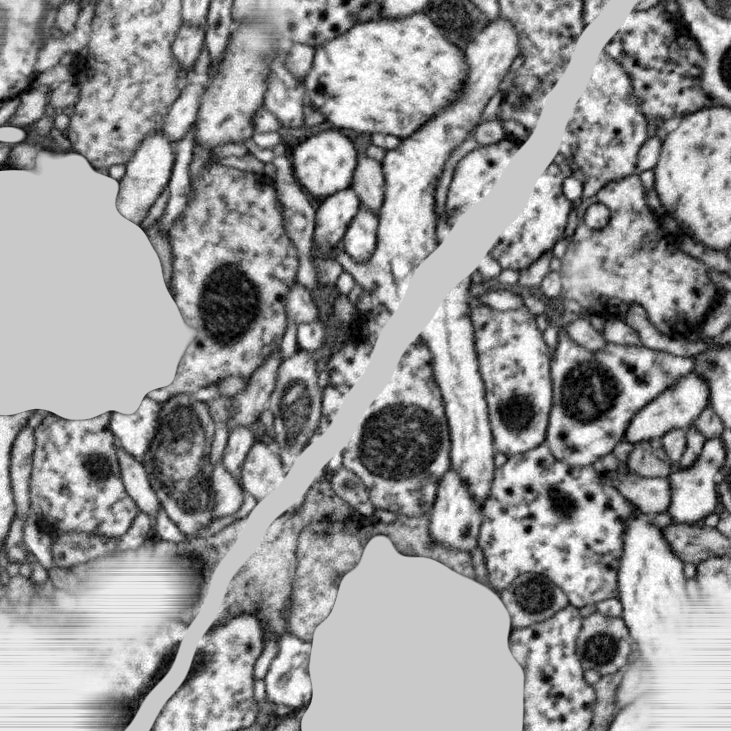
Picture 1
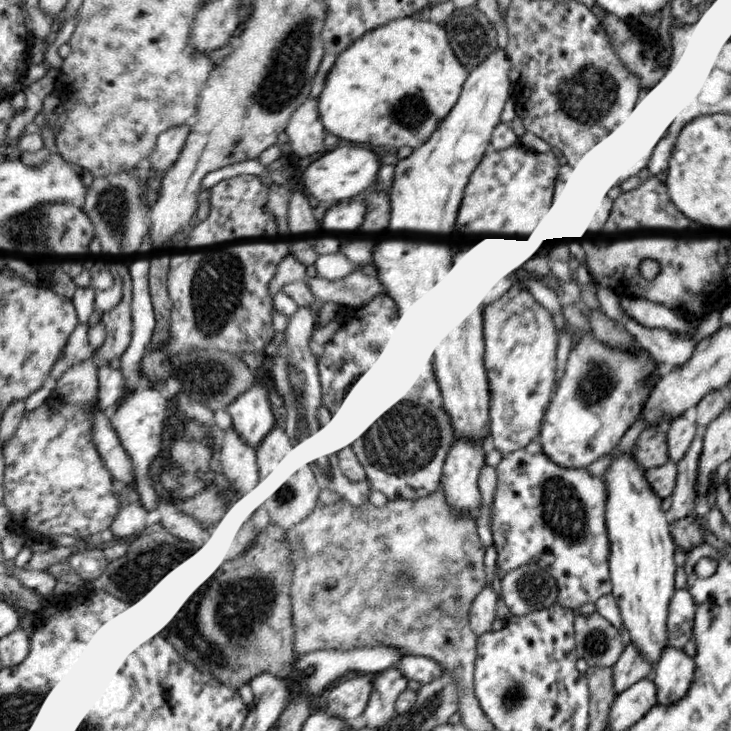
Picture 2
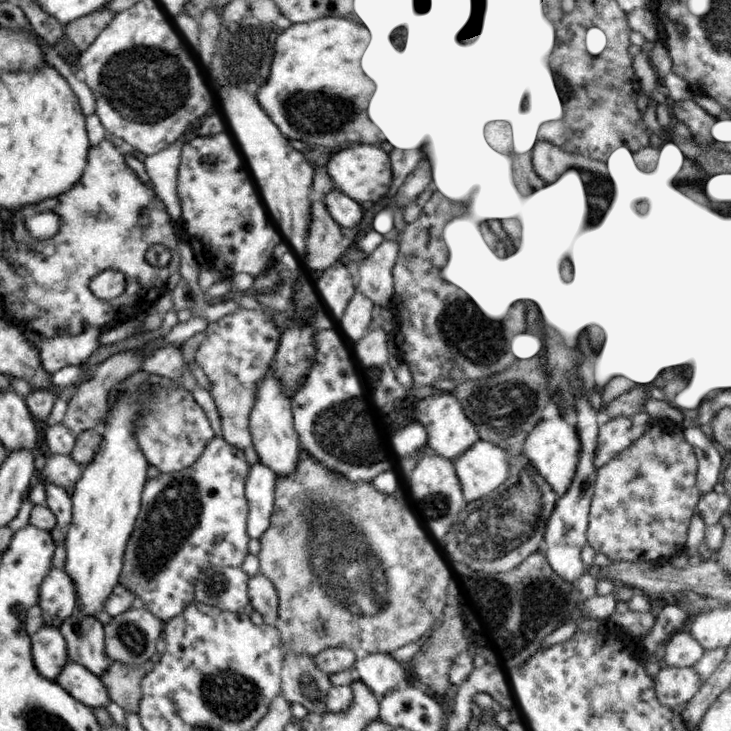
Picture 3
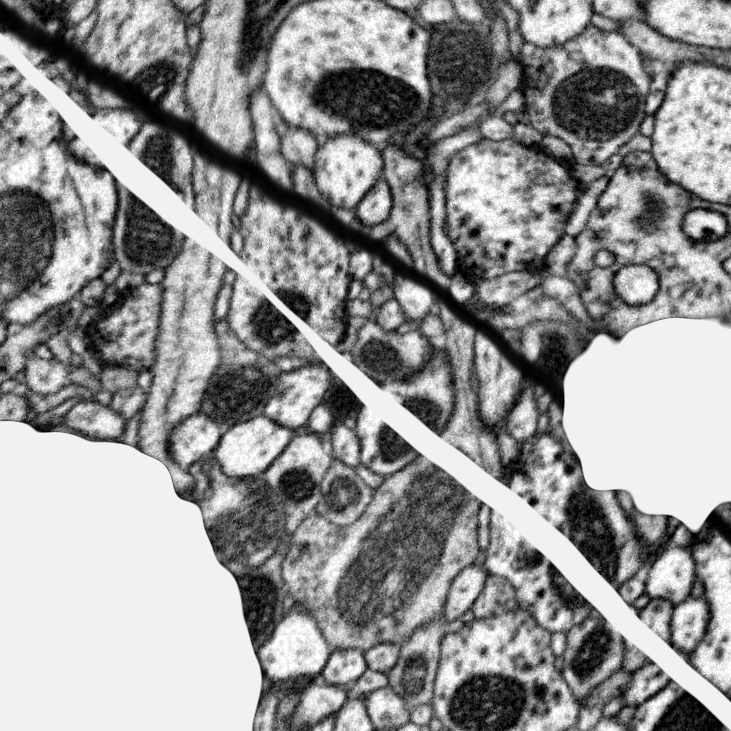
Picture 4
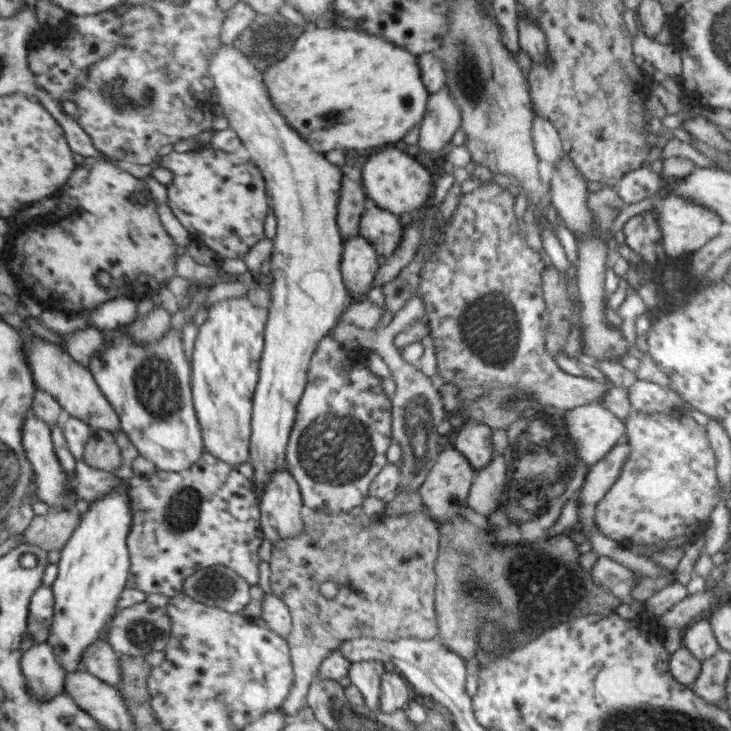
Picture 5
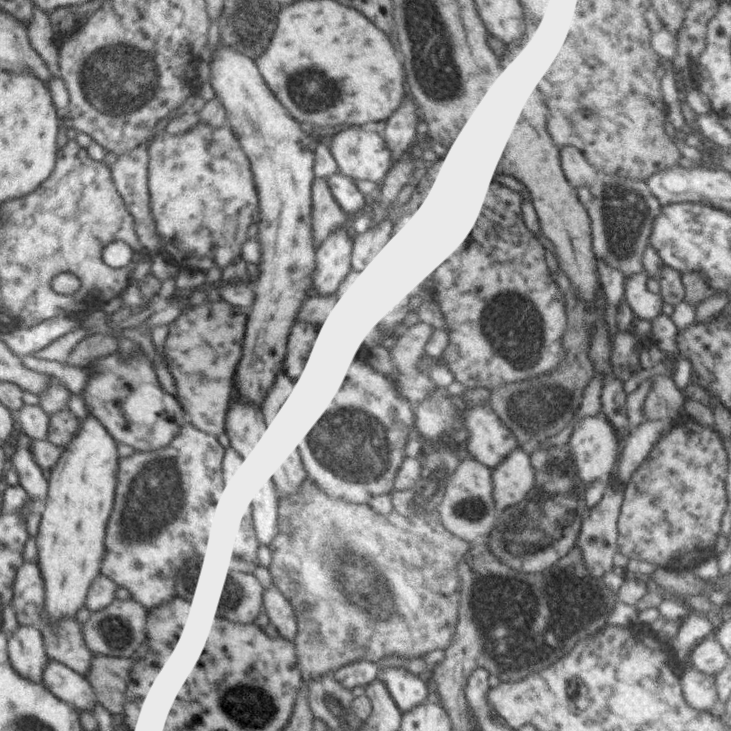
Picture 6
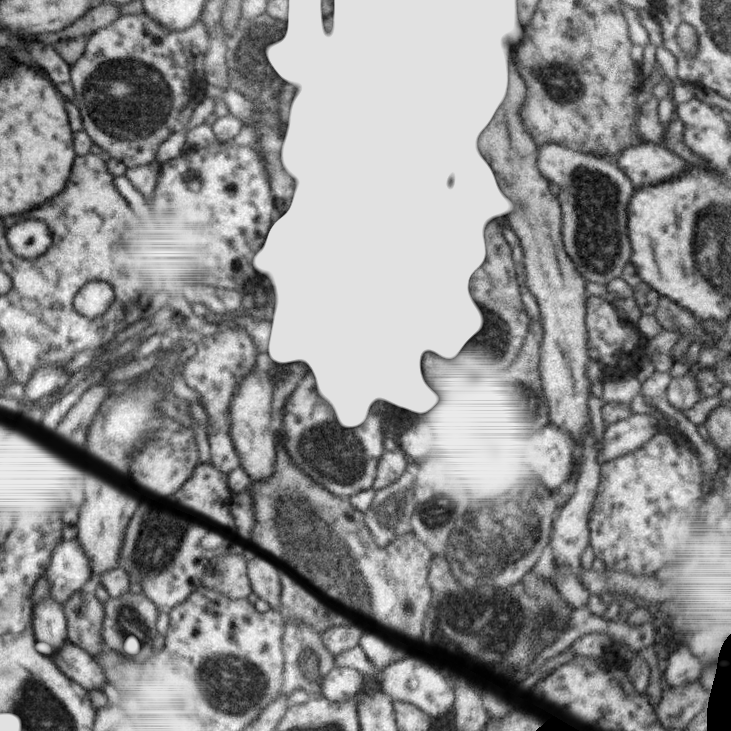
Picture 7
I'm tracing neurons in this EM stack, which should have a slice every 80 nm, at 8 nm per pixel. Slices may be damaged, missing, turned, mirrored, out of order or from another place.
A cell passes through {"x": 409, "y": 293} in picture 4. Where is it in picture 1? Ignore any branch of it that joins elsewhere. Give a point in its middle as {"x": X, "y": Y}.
{"x": 360, "y": 237}

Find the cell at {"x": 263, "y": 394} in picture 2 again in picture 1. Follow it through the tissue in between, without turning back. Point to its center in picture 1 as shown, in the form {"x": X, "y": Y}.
{"x": 240, "y": 441}

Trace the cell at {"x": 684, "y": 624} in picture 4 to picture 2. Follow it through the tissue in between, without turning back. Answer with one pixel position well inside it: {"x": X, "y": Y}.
{"x": 672, "y": 676}

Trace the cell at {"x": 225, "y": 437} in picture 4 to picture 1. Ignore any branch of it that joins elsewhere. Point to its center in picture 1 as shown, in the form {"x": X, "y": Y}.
{"x": 227, "y": 495}

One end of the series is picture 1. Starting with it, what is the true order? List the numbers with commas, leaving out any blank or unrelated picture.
1, 5, 2, 6, 3, 7, 4

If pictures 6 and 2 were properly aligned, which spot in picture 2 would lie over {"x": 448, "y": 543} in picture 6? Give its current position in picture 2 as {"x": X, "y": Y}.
{"x": 309, "y": 534}

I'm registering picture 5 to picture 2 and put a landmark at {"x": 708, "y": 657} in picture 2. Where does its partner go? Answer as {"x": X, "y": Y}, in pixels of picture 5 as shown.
{"x": 9, "y": 644}

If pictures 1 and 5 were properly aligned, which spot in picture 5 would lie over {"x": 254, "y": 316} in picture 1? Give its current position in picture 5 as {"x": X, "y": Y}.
{"x": 468, "y": 333}

